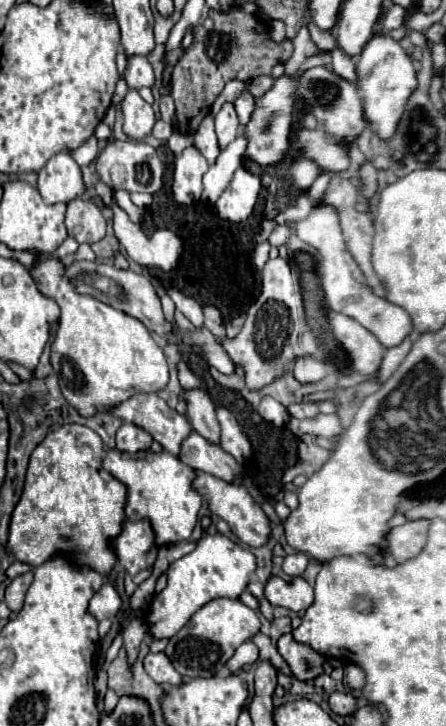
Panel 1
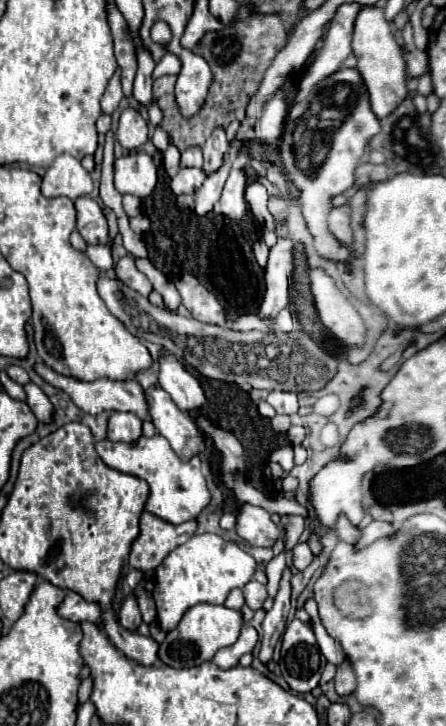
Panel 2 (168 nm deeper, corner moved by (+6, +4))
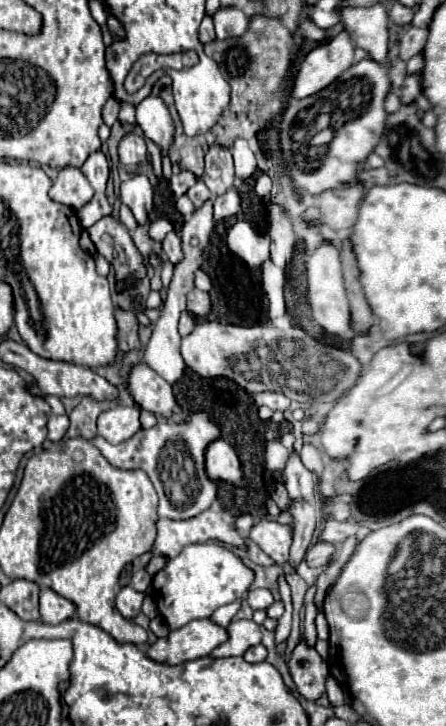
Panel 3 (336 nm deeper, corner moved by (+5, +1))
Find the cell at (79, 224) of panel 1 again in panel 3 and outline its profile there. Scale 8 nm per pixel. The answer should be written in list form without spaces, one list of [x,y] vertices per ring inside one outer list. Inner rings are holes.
[[[112,216],[100,218],[96,224],[92,224],[88,228],[88,234],[90,234],[90,240],[94,242],[96,250],[112,266],[116,266],[118,282],[128,274],[136,274],[138,278],[144,276],[142,256],[136,250],[124,224],[120,224],[116,218],[112,218]]]

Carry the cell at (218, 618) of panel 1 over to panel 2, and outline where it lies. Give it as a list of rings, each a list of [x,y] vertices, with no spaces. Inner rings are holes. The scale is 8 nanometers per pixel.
[[[209,603],[195,605],[183,615],[177,629],[167,633],[165,641],[159,645],[159,659],[161,663],[177,669],[201,665],[203,661],[209,661],[215,655],[215,651],[219,651],[221,647],[233,645],[239,637],[241,627],[243,627],[243,619],[239,611],[227,609],[225,605],[209,605]]]

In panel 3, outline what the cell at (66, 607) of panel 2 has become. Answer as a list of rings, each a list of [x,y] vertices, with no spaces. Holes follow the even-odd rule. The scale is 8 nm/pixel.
[[[42,588],[42,594],[40,594],[40,620],[42,622],[58,624],[74,616],[76,616],[76,606],[70,600],[58,596],[50,588]]]

